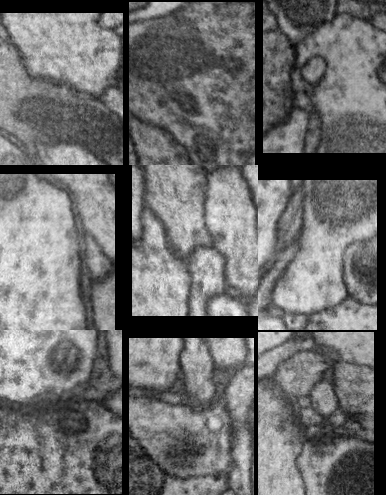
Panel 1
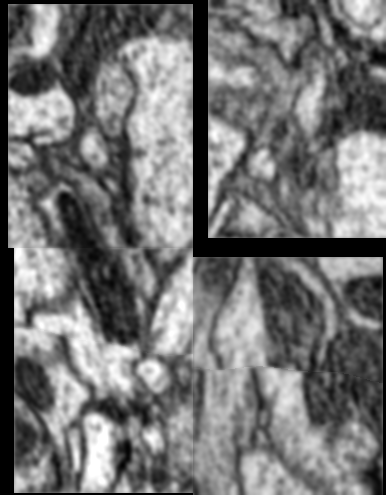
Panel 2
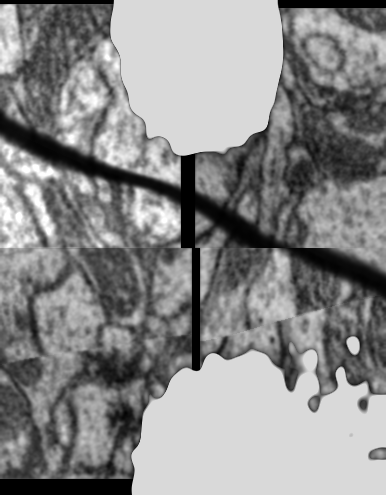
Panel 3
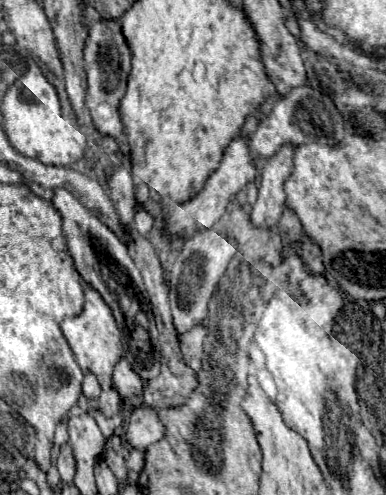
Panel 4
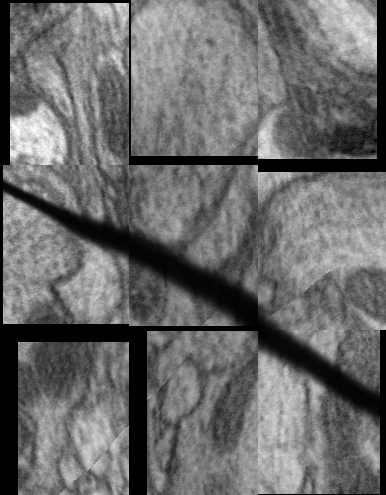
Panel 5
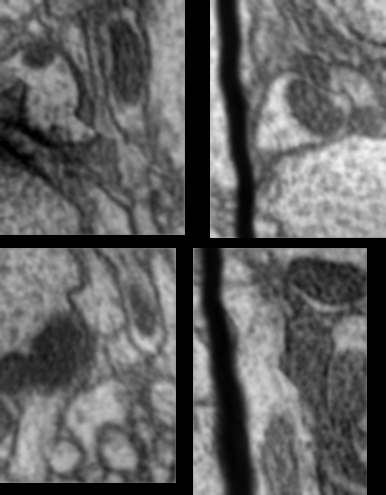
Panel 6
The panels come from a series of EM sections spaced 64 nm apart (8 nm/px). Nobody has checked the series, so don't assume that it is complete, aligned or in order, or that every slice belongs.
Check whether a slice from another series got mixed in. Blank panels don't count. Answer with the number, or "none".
1

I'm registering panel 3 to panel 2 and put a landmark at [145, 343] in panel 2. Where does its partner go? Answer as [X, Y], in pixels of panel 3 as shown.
[144, 309]

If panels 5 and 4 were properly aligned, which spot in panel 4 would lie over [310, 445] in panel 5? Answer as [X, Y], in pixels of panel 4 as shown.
[316, 494]

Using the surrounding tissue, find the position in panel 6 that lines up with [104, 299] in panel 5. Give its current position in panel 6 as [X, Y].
[111, 320]

